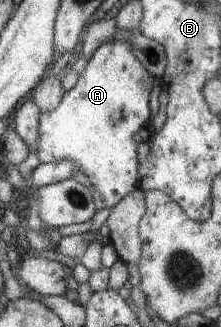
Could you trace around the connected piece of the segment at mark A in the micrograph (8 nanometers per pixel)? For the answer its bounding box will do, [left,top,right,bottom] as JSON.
[36,26,152,207]

